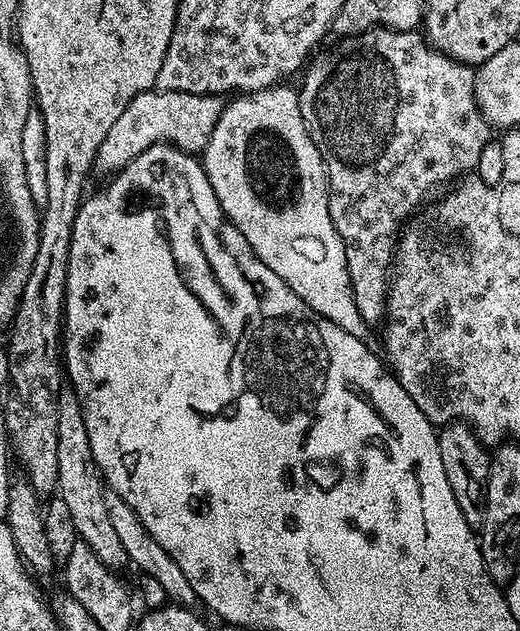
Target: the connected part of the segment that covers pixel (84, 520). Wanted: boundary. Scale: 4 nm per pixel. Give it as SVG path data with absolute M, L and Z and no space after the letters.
M63 387L57 396L57 418L59 419L59 479L56 492L71 510L71 519L75 522L78 538L92 551L95 557L113 571L120 570L127 558L123 545L111 525L107 504L104 502L106 485L103 482L101 468L95 463L91 451L91 439L87 439L87 423L83 419L81 404L76 388Z

